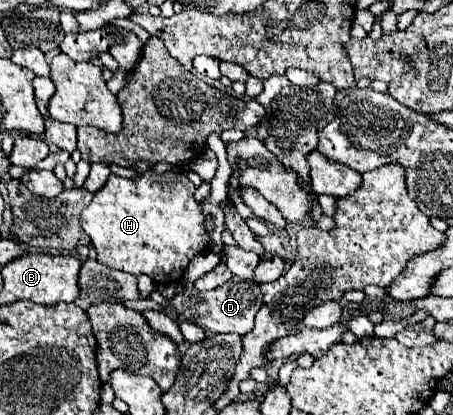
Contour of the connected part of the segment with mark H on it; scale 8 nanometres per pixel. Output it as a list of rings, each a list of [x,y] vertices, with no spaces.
[[[145,172],[141,178],[127,180],[111,174],[107,184],[93,196],[91,204],[81,212],[81,228],[91,238],[91,246],[97,252],[97,260],[113,270],[123,270],[133,276],[147,274],[155,282],[179,282],[187,264],[209,246],[209,234],[203,226],[203,214],[199,202],[193,198],[195,186],[185,174]]]

